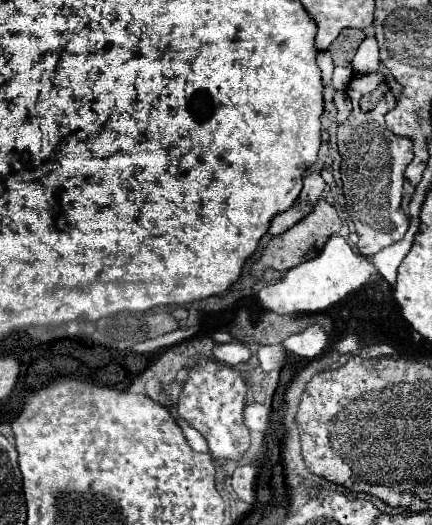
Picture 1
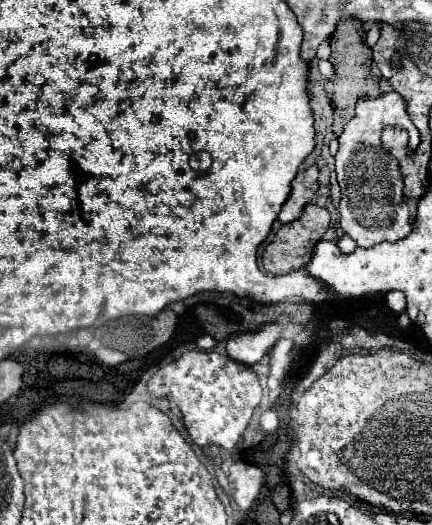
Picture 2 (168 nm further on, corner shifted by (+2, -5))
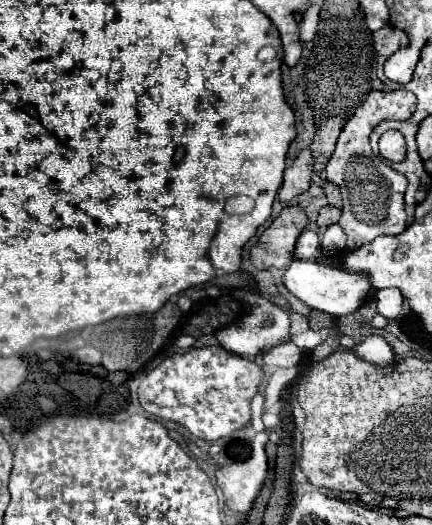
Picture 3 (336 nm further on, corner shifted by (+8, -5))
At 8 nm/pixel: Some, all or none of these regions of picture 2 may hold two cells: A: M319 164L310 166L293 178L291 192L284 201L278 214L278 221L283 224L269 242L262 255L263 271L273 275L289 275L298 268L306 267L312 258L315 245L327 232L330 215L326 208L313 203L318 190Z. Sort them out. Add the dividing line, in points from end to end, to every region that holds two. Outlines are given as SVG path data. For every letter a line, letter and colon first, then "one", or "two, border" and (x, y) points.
A: two, border (312, 202), (307, 203), (298, 216), (283, 225)

